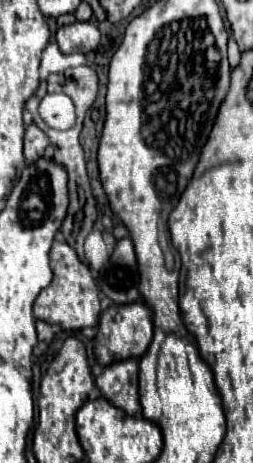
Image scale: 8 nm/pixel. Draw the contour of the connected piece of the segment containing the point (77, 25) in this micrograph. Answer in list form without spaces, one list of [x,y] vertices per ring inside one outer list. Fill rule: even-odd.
[[[73,22],[57,30],[57,46],[63,54],[87,54],[99,44],[99,30],[91,22]]]

